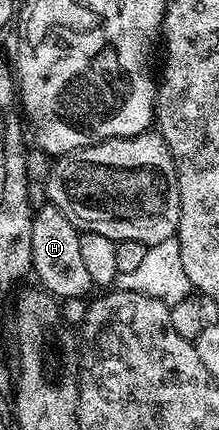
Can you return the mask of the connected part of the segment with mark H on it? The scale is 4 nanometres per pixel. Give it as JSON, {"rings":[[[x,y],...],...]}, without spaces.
{"rings":[[[49,204],[35,209],[32,220],[32,260],[33,277],[38,277],[41,289],[59,300],[82,300],[92,290],[94,281],[88,276],[84,259],[80,252],[80,231],[77,226],[60,212],[60,208]]]}

